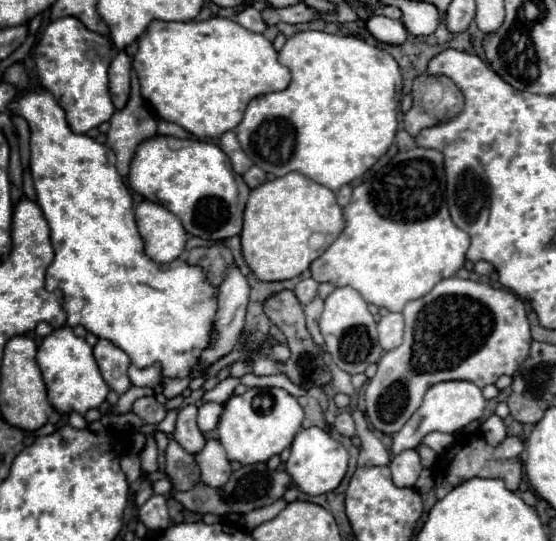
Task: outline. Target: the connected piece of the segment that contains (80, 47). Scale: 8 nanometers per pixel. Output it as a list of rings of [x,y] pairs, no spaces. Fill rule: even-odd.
[[[59,18],[51,22],[39,38],[35,48],[35,62],[41,86],[49,90],[65,110],[67,122],[75,134],[85,134],[87,130],[107,122],[115,112],[107,76],[113,56],[115,50],[109,38],[87,30],[77,18]]]

